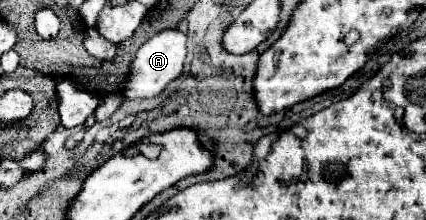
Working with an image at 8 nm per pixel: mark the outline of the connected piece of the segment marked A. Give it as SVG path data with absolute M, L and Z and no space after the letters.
M163 29L157 35L153 35L151 39L147 39L139 47L139 51L131 63L131 73L125 81L123 95L127 99L157 97L173 79L177 79L181 75L183 61L185 61L185 41L187 41L187 35L181 33L179 29Z

